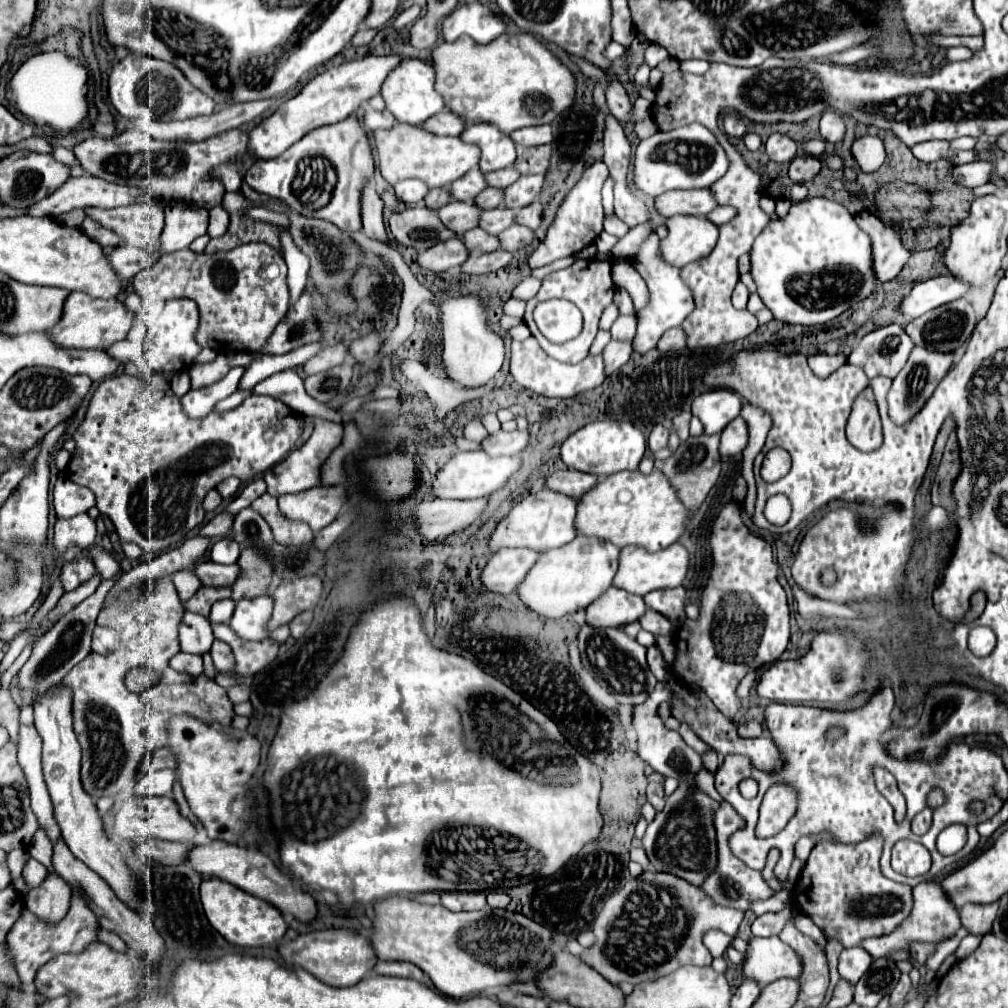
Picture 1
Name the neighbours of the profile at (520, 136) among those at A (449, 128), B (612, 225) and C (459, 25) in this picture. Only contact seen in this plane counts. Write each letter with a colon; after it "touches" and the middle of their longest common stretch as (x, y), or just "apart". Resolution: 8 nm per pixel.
A: apart
B: apart
C: apart

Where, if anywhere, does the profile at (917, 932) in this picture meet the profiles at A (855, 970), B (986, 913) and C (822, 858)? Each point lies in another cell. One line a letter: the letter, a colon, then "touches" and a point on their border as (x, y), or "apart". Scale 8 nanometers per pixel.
A: touches (866, 951)
B: touches (959, 917)
C: touches (898, 926)

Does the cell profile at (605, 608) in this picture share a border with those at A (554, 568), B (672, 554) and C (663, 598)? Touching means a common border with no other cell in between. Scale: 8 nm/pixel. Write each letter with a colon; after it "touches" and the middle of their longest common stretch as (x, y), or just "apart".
A: touches (596, 598)
B: touches (627, 591)
C: touches (644, 601)

